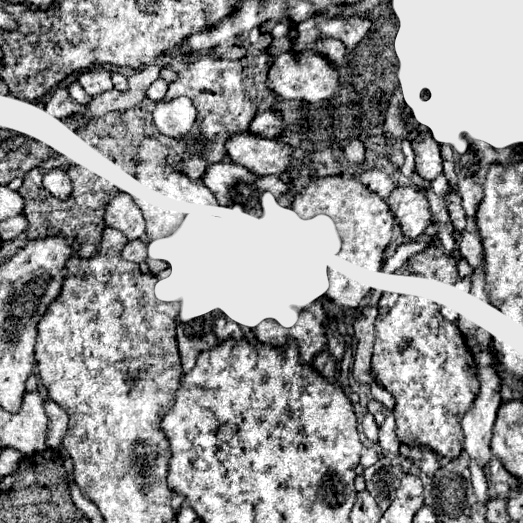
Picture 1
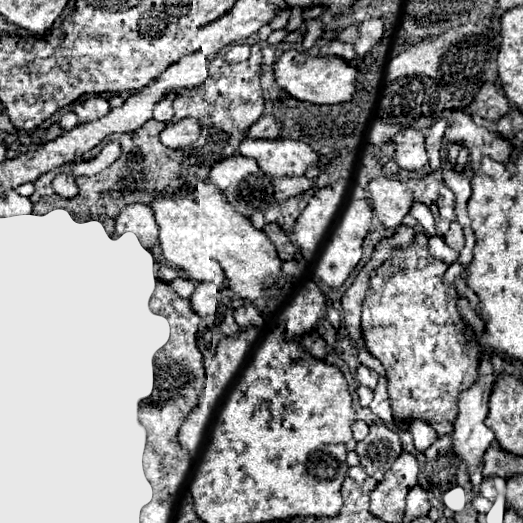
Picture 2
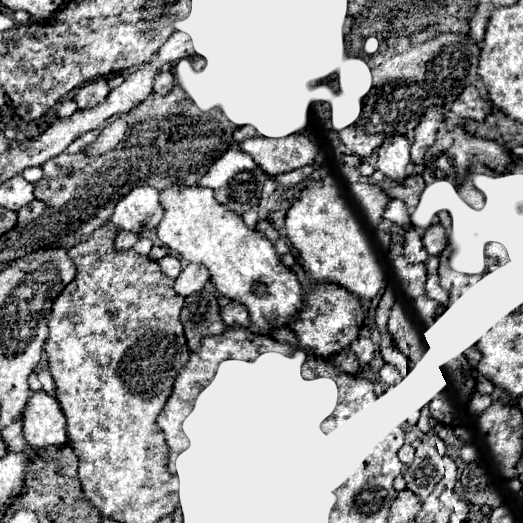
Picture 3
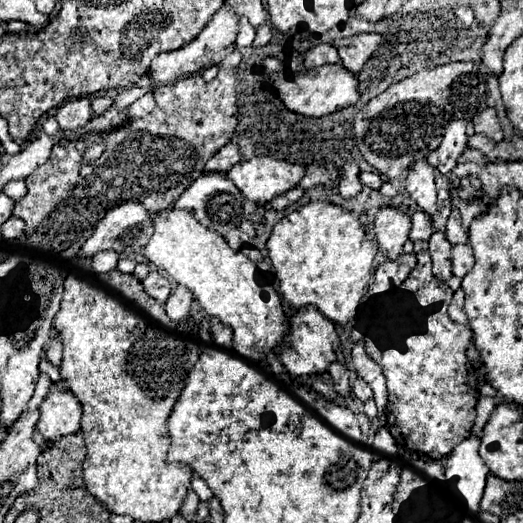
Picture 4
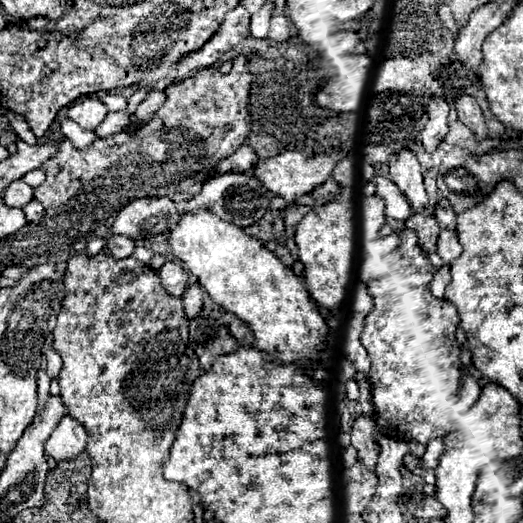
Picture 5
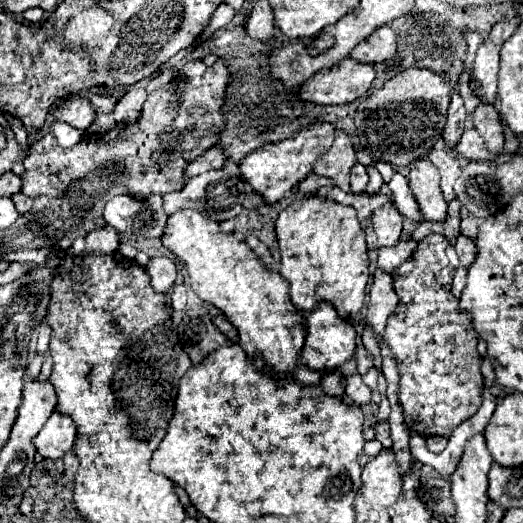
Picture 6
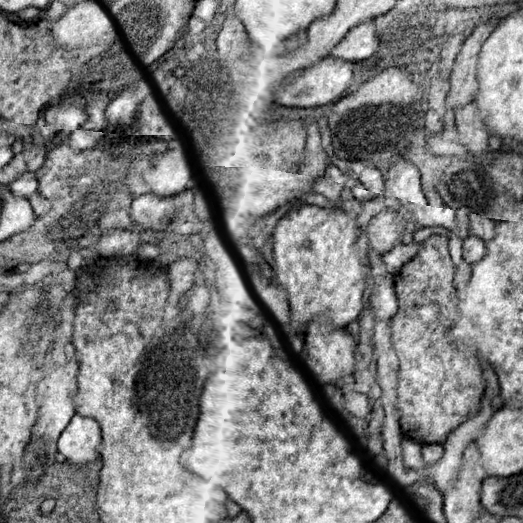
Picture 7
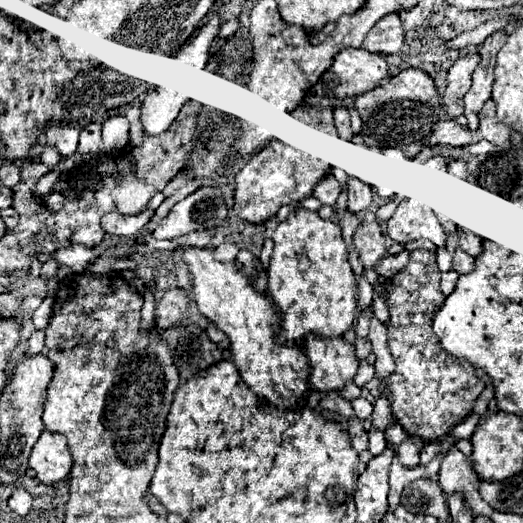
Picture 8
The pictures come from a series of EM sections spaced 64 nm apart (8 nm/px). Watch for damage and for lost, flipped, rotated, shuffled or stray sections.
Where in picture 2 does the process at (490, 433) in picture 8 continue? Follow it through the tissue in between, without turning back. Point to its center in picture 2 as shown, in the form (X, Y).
(512, 416)

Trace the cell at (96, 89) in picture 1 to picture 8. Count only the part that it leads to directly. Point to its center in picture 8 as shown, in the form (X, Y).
(66, 139)

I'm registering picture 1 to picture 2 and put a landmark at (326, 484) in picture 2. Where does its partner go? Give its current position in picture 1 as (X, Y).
(335, 510)

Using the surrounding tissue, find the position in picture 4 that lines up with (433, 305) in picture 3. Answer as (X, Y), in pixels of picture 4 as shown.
(461, 331)

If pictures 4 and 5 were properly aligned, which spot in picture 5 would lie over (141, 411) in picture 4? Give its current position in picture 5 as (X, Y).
(144, 432)

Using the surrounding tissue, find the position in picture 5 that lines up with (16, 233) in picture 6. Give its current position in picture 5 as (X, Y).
(26, 239)

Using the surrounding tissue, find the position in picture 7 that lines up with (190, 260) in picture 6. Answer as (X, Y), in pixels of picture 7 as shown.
(218, 258)

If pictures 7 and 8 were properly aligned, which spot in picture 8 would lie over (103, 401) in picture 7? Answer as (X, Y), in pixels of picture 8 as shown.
(73, 415)

